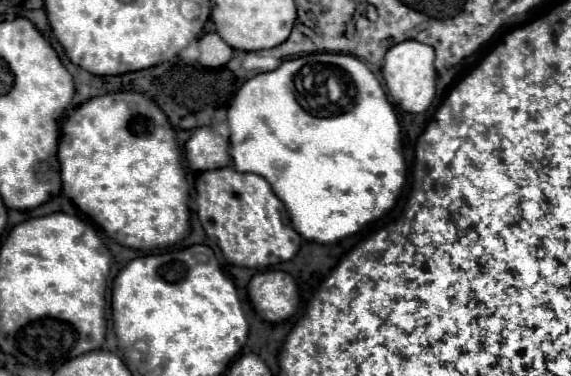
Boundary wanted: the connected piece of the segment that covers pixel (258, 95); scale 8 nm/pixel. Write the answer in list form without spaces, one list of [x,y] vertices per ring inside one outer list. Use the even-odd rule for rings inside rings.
[[[314,53],[289,58],[275,71],[259,73],[245,81],[236,92],[229,107],[227,123],[231,129],[231,157],[233,167],[243,173],[257,173],[269,181],[275,195],[285,203],[291,217],[291,225],[299,235],[317,243],[333,243],[357,233],[363,225],[383,217],[405,183],[405,159],[401,149],[401,129],[399,119],[383,97],[381,83],[377,77],[361,63],[357,57],[343,53]],[[320,63],[343,69],[355,83],[357,95],[353,99],[353,109],[327,119],[319,119],[307,113],[296,99],[294,76],[303,66]]]

